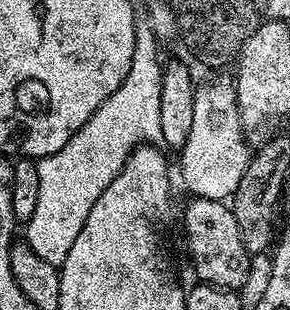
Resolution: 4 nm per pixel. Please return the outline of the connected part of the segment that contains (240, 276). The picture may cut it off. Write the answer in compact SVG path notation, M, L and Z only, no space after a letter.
M193 197L192 203L184 210L184 238L188 241L188 254L192 257L192 266L201 283L209 286L221 286L224 290L241 289L240 285L248 278L248 261L250 255L248 249L242 244L242 234L238 232L238 222L234 220L234 212L231 205L218 199L204 199Z

